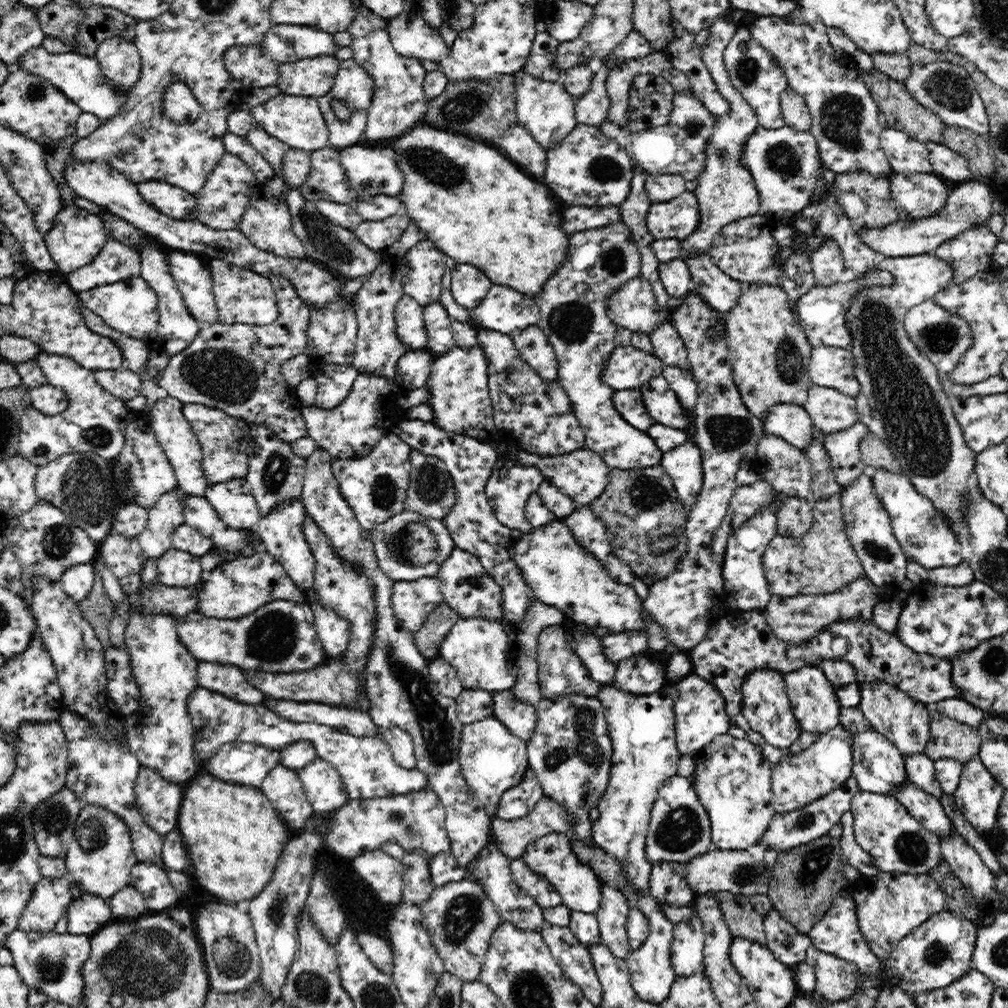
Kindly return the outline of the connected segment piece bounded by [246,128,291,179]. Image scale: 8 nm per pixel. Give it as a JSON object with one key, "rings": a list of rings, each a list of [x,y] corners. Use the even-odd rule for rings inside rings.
{"rings":[[[254,128],[247,134],[247,139],[250,144],[267,160],[270,167],[274,169],[274,173],[283,179],[282,162],[284,162],[284,156],[286,152],[291,148],[280,142],[277,138],[270,136],[265,130]]]}

